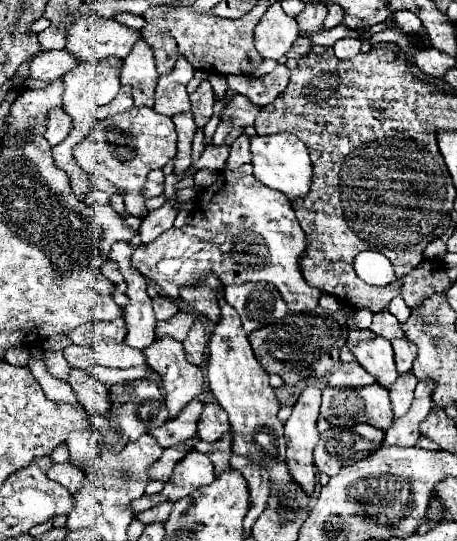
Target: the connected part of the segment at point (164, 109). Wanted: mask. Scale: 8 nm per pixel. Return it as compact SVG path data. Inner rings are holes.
M178 58L174 70L158 78L154 110L164 116L176 116L182 112L190 112L186 84L190 82L192 76L194 76L194 68L184 58Z

